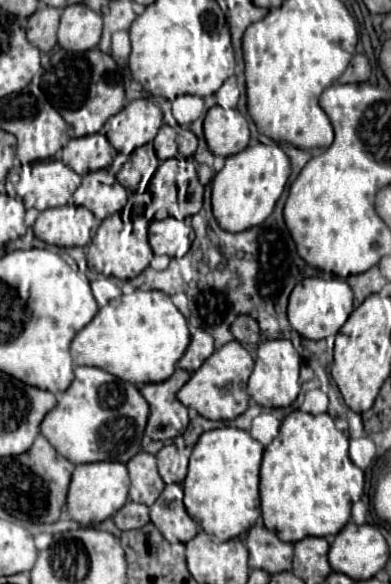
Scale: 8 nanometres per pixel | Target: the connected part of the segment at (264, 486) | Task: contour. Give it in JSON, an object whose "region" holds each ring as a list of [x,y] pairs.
{"region":[[[302,411],[290,413],[280,427],[280,435],[266,447],[260,467],[260,509],[264,526],[286,543],[304,537],[336,535],[350,521],[350,507],[364,494],[364,471],[348,457],[348,437],[334,427],[328,413],[310,415]]]}

